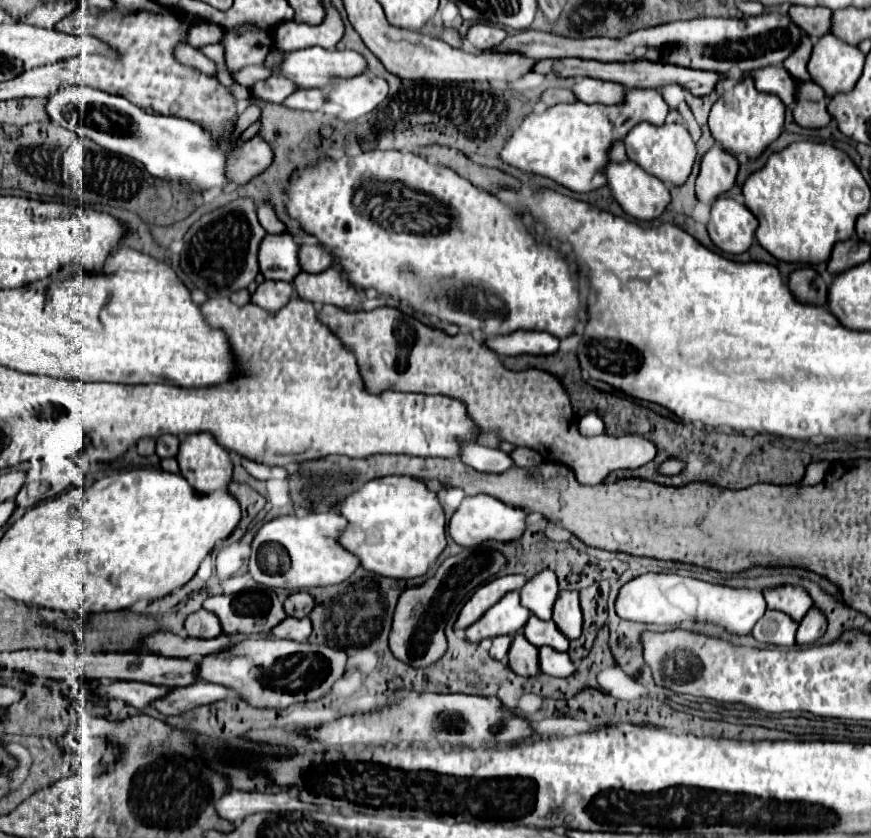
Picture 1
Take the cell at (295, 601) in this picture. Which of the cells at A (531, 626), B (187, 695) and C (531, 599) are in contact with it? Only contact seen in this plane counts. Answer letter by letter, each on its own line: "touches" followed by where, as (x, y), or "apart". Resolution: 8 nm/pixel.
A: apart
B: apart
C: apart

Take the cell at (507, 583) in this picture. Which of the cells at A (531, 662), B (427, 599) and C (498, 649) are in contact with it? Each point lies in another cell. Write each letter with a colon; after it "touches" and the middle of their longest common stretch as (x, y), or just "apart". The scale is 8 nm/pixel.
A: apart
B: touches (479, 586)
C: apart

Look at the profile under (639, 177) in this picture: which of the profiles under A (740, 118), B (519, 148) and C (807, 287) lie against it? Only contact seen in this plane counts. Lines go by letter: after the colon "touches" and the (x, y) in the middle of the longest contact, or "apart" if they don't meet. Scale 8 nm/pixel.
A: apart
B: touches (605, 174)
C: apart

